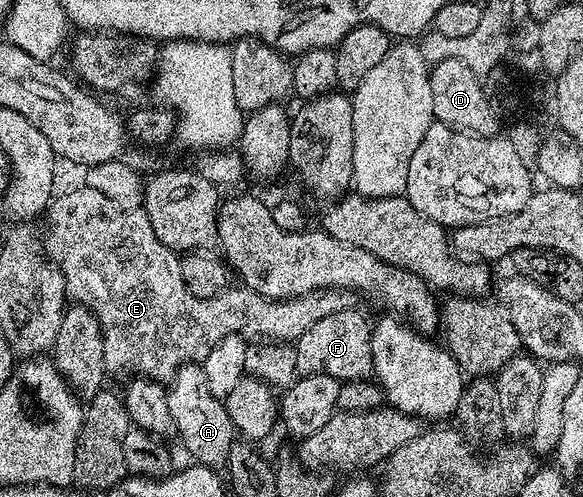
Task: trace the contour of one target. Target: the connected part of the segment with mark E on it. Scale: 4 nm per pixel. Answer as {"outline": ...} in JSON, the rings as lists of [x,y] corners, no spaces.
{"outline":[[[84,185],[60,195],[61,192],[47,208],[49,224],[45,231],[43,227],[45,254],[61,270],[66,296],[74,304],[93,312],[99,321],[106,372],[169,381],[186,363],[205,360],[212,347],[228,335],[270,335],[273,341],[295,341],[307,333],[311,325],[323,321],[323,317],[343,310],[343,293],[337,287],[312,291],[294,299],[269,299],[265,303],[217,303],[213,299],[197,299],[183,281],[178,252],[155,237],[155,229],[151,229],[151,221],[141,207],[123,209],[115,205],[111,197],[103,197],[103,193]]]}

